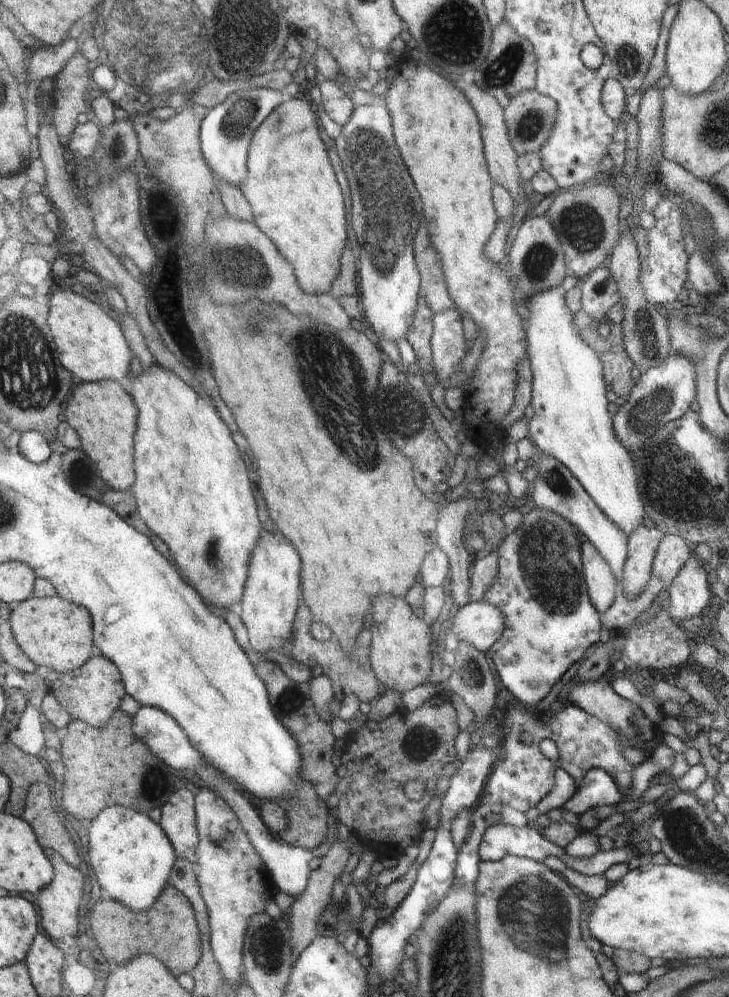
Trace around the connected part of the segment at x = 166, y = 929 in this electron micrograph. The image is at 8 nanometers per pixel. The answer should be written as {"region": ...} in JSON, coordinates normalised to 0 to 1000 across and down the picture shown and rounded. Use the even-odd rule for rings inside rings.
{"region":[[[233,887],[226,895],[222,903],[204,914],[184,915],[159,903],[137,903],[137,907],[129,909],[123,933],[151,965],[178,967],[192,957],[206,955],[214,961],[222,961],[222,965],[228,965],[228,969],[233,969],[244,979],[263,975],[276,967],[280,941],[270,913],[244,890]]]}

